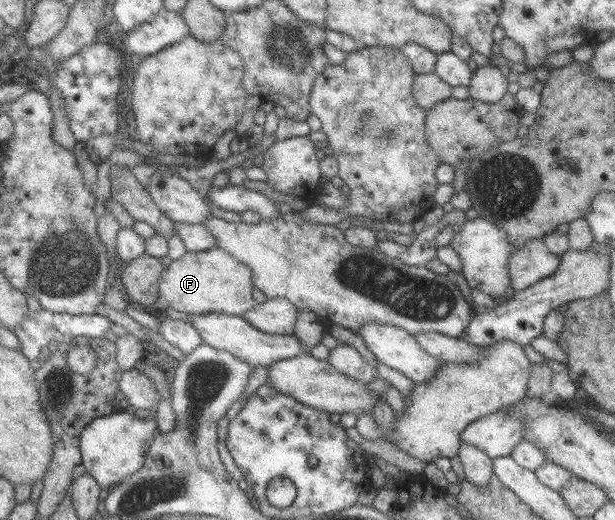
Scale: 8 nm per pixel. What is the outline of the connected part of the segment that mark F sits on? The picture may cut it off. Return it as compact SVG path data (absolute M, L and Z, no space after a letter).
M220 246L202 252L189 251L170 264L161 280L162 300L172 308L196 314L228 313L244 317L256 308L255 270Z

